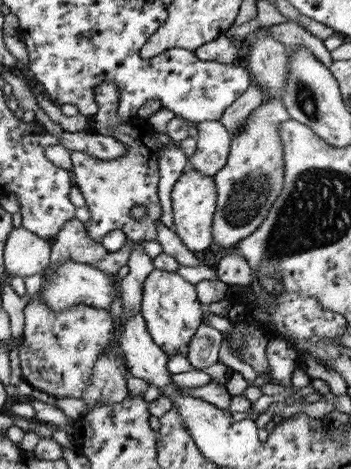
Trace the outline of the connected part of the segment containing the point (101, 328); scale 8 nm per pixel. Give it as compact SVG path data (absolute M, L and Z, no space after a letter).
M38 293L28 301L24 315L25 329L20 337L18 353L23 382L56 399L82 400L85 389L92 384L94 362L114 340L115 323L111 312L88 305L52 311Z

